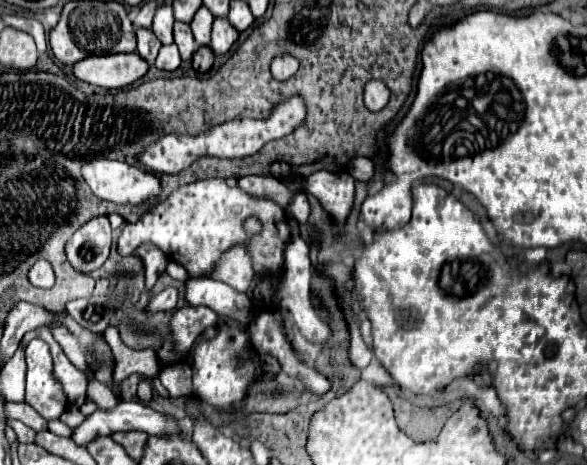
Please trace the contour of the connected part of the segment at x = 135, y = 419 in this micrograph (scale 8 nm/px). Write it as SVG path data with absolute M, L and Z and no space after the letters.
M120 400L118 406L114 410L96 410L94 414L90 414L84 424L80 424L76 430L74 430L74 436L72 440L78 444L78 446L84 446L88 444L94 436L110 436L112 432L118 432L118 430L140 430L140 432L146 432L148 436L160 436L160 438L174 438L180 434L180 426L178 426L178 420L170 414L160 414L156 410L152 410L150 406L142 404L142 402L126 402L126 400Z

